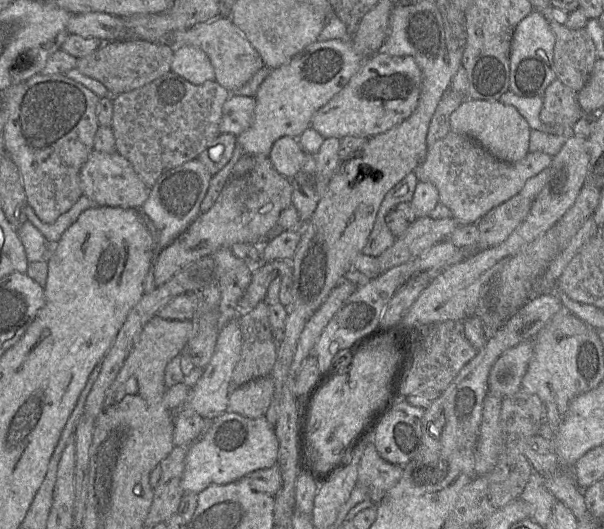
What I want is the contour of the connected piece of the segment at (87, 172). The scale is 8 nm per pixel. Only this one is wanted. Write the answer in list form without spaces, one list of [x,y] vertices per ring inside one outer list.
[[[93,150],[80,170],[80,182],[83,195],[98,206],[140,209],[151,189],[139,178],[131,163],[117,151],[104,153]]]

